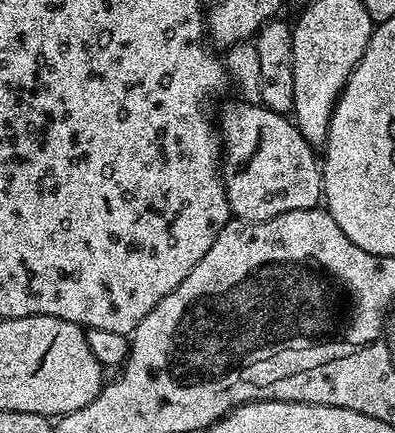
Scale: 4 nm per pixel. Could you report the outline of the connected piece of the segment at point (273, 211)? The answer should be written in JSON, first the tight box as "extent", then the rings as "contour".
{"extent":[220,100,322,222],"contour":[[[243,100],[230,102],[220,118],[220,173],[226,186],[231,215],[240,222],[263,222],[284,212],[318,206],[322,197],[322,167],[315,147],[298,131],[287,115],[277,114],[261,104]]]}

